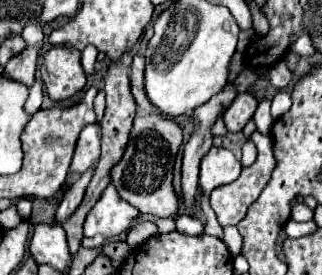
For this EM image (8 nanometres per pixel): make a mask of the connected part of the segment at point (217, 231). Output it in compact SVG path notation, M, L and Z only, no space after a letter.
M205 194L200 195L200 206L207 219L204 233L222 239L224 235L223 228L219 225L215 212L211 209L209 196Z

